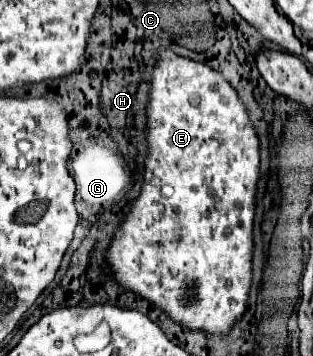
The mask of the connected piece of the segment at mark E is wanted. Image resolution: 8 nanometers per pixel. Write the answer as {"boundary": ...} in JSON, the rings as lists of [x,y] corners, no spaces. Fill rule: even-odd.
{"boundary":[[[160,49],[154,71],[150,77],[150,89],[148,89],[148,105],[146,105],[146,159],[144,159],[144,175],[142,175],[142,191],[132,201],[130,211],[120,221],[118,229],[114,231],[114,237],[110,239],[110,247],[106,251],[106,273],[120,283],[126,291],[132,291],[140,295],[142,299],[148,299],[150,303],[158,305],[174,323],[178,323],[184,329],[190,331],[204,331],[210,335],[228,335],[228,331],[244,317],[248,309],[248,293],[252,285],[252,253],[254,253],[254,209],[256,209],[256,191],[258,191],[258,179],[260,179],[260,139],[256,135],[256,129],[248,117],[248,111],[238,95],[238,91],[222,77],[220,71],[208,67],[206,63],[198,63],[186,57],[176,55],[170,49]],[[164,187],[172,187],[170,195],[164,195]]]}

